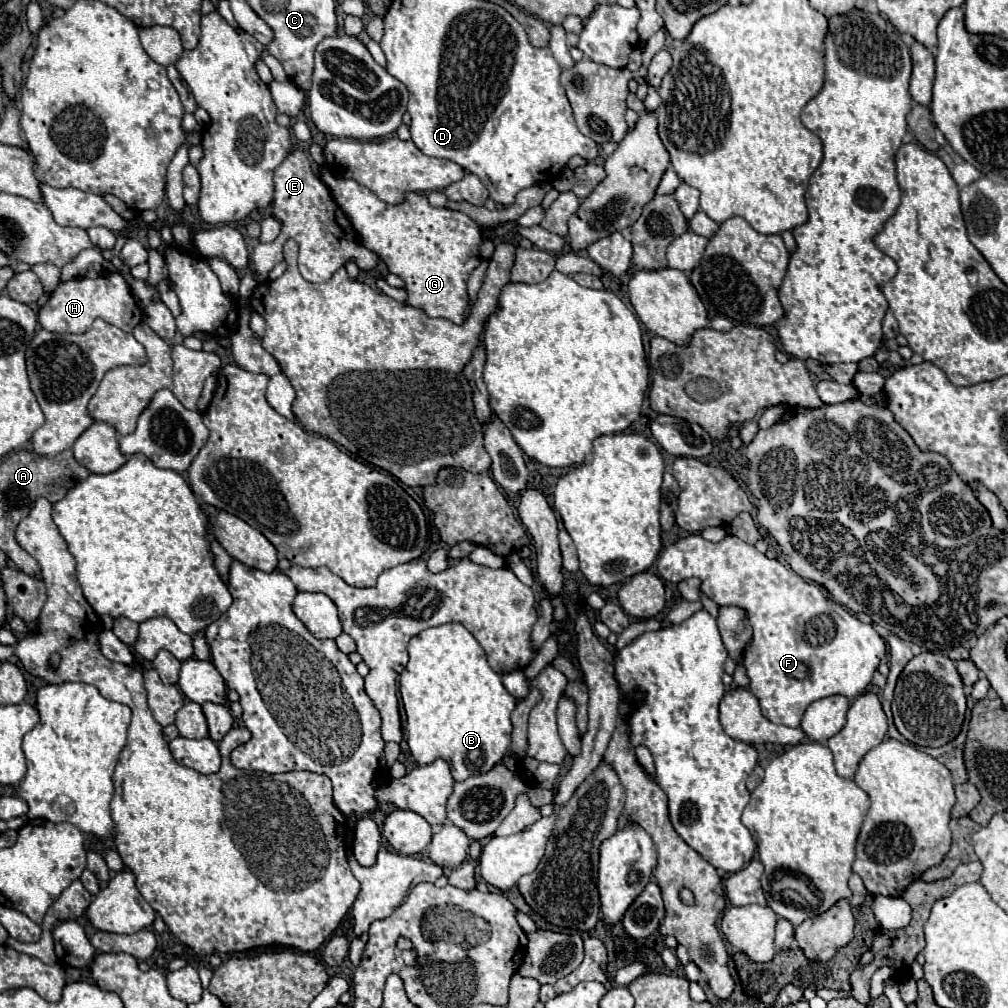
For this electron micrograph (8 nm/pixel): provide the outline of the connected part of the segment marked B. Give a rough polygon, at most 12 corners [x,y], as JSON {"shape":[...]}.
{"shape":[[462,623],[410,639],[416,763],[456,781],[510,747],[516,699]]}

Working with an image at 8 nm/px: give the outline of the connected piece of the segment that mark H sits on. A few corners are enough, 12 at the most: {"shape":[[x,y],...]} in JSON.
{"shape":[[122,275],[60,283],[38,311],[52,333],[98,317],[132,331],[142,309]]}

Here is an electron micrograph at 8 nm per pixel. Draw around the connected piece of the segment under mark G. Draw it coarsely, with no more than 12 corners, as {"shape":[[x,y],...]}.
{"shape":[[322,181],[406,303],[462,323],[480,227],[406,193]]}

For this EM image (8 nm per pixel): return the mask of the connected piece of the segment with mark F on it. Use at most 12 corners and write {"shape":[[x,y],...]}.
{"shape":[[700,533],[658,557],[746,609],[762,715],[858,697],[886,643],[786,563]]}

